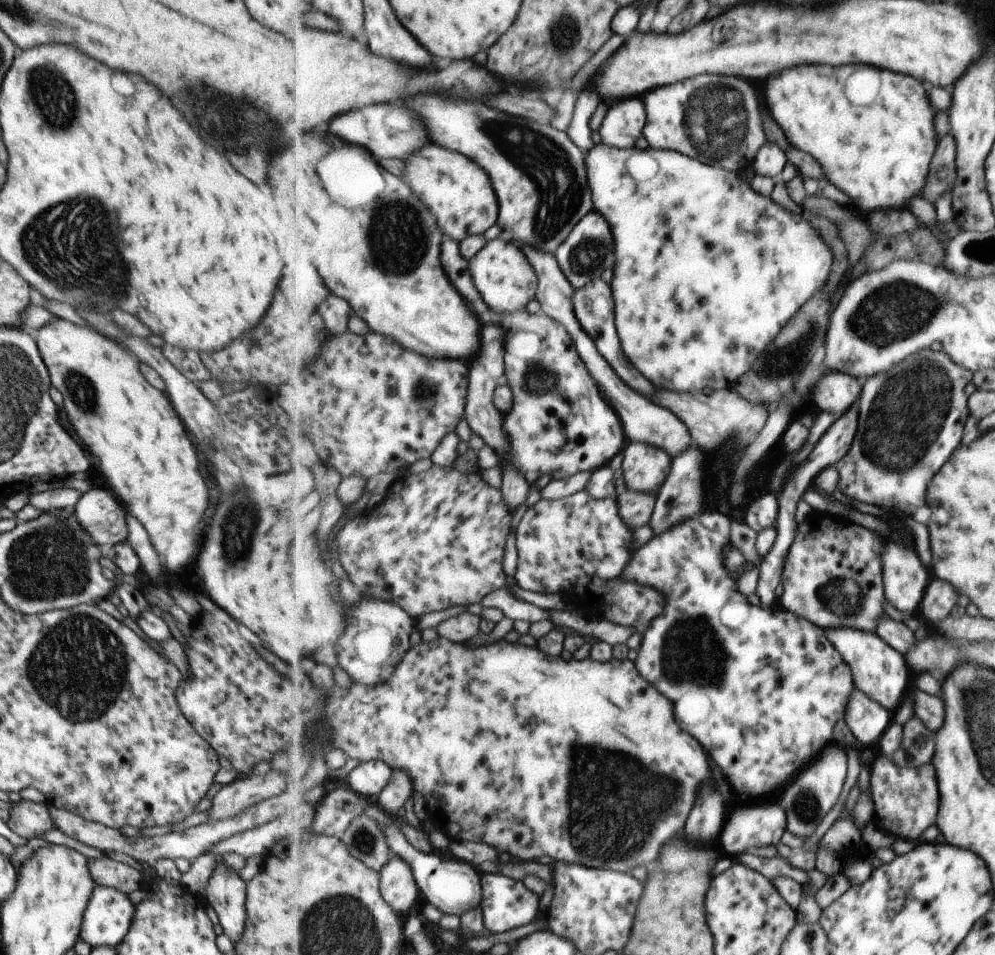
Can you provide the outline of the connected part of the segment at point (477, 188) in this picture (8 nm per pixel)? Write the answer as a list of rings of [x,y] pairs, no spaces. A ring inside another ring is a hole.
[[[429,145],[405,160],[404,178],[412,191],[438,218],[447,238],[459,243],[470,236],[482,235],[498,224],[500,204],[490,174],[467,155],[441,145]]]

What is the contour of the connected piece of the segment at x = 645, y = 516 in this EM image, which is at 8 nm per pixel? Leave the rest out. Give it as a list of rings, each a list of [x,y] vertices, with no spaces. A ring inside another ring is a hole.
[[[631,489],[617,495],[619,516],[631,529],[649,524],[655,510],[655,494],[640,493]]]

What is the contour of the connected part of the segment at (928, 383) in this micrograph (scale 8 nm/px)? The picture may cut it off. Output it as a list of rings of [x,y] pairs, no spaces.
[[[924,348],[905,358],[888,371],[870,376],[858,400],[858,431],[851,450],[836,464],[840,474],[839,491],[857,502],[866,502],[885,510],[903,509],[911,516],[926,502],[929,484],[935,474],[953,456],[961,440],[963,420],[967,416],[963,386],[971,380],[971,371],[959,366],[947,351]]]

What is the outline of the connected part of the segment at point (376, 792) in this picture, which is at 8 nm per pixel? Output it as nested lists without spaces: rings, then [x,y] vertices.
[[[381,759],[360,763],[348,775],[350,788],[363,796],[379,796],[392,781],[394,770]]]

